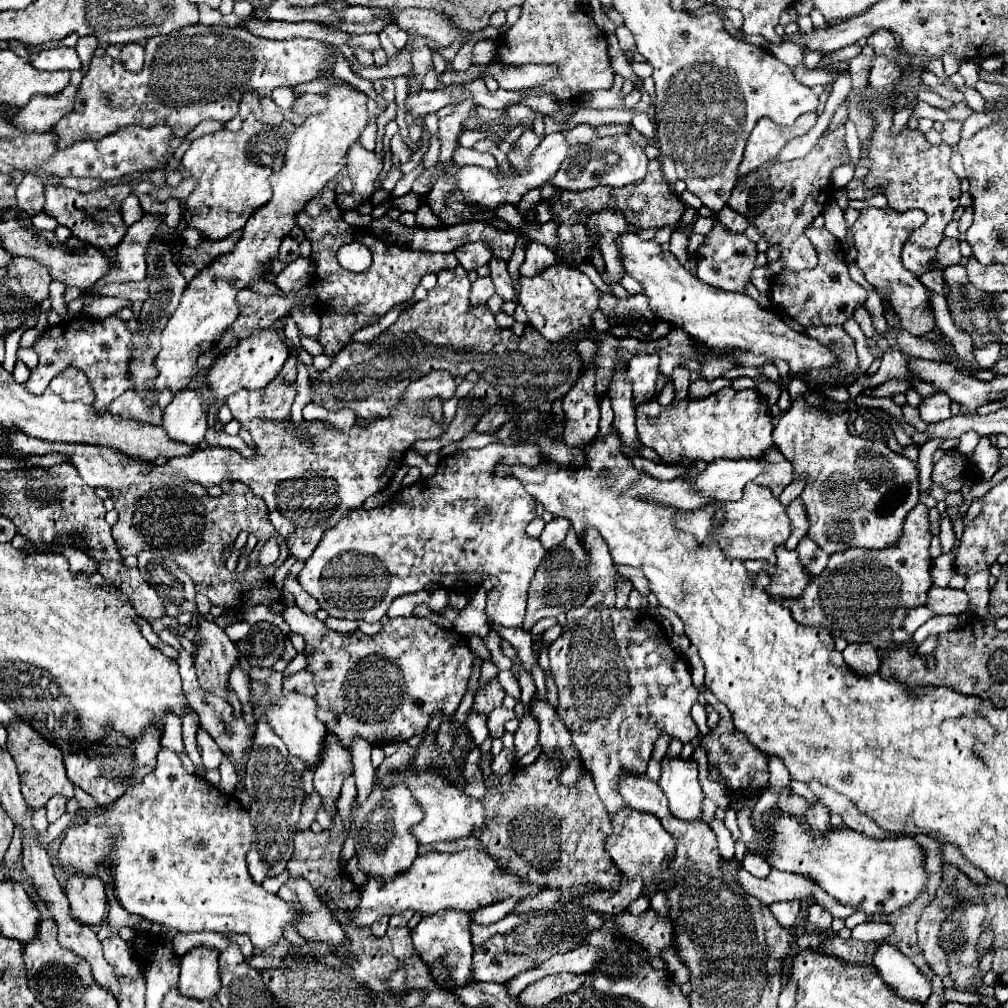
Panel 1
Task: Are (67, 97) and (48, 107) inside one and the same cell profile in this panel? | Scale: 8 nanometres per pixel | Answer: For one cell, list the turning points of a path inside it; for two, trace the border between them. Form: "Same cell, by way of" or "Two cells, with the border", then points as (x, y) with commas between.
Same cell, by way of (58, 105)

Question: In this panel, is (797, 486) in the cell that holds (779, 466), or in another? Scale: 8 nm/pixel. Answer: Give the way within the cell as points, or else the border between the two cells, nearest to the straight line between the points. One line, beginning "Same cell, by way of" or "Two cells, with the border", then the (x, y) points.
Two cells, with the border (779, 497), (782, 494), (782, 491), (784, 491), (784, 489), (788, 487), (790, 483), (792, 483), (792, 481)

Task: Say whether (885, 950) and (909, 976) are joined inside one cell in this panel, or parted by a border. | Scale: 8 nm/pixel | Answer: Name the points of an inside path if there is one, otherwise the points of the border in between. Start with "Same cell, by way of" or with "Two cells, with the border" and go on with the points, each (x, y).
Same cell, by way of (893, 963)

